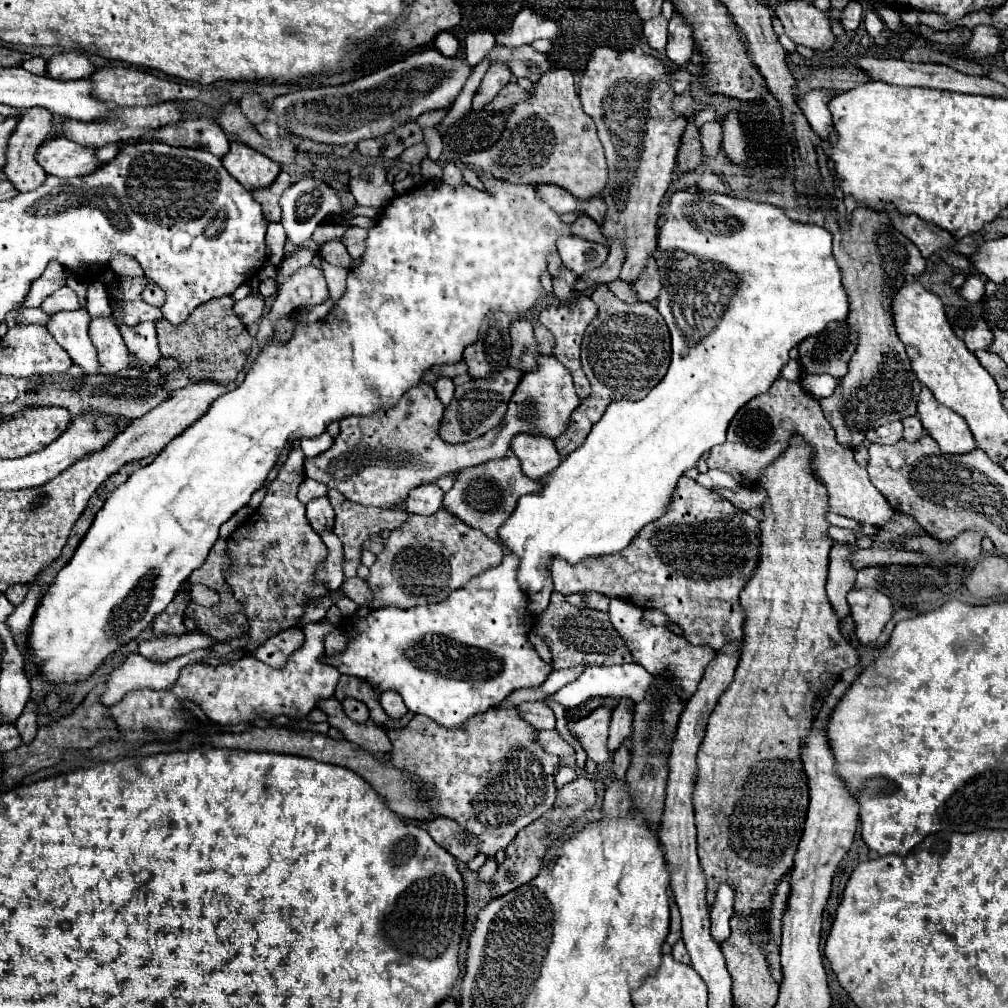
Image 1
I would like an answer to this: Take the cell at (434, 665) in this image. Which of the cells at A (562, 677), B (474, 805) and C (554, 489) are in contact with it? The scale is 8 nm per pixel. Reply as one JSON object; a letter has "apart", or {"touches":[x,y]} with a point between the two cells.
{"A":{"touches":[547,677]},"B":{"touches":[458,725]},"C":{"touches":[516,573]}}

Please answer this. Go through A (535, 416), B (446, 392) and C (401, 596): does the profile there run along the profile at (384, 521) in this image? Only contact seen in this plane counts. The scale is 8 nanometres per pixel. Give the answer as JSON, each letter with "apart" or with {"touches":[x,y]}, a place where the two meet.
{"A":{"touches":[356,501]},"B":"apart","C":{"touches":[401,524]}}

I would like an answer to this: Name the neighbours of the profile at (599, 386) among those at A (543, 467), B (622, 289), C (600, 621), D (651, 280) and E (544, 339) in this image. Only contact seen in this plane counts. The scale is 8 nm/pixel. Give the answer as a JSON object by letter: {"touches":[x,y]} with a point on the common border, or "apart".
{"A":{"touches":[557,449]},"B":{"touches":[618,297]},"C":"apart","D":{"touches":[645,302]},"E":"apart"}

